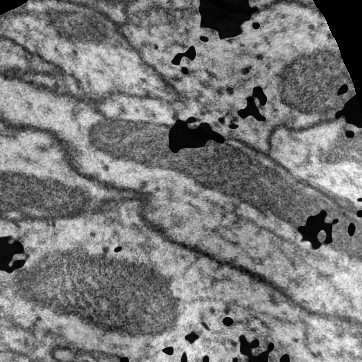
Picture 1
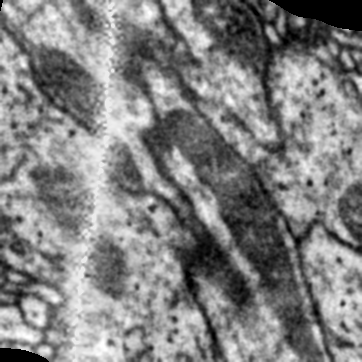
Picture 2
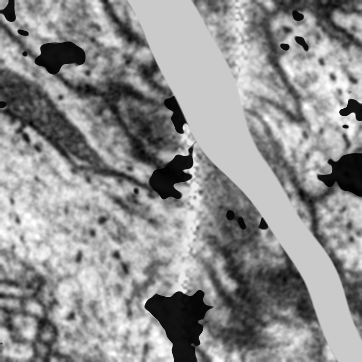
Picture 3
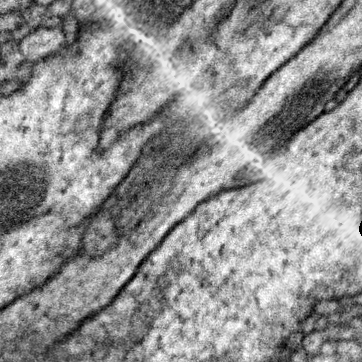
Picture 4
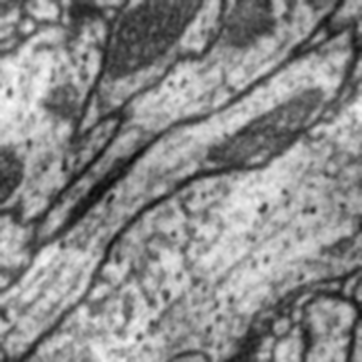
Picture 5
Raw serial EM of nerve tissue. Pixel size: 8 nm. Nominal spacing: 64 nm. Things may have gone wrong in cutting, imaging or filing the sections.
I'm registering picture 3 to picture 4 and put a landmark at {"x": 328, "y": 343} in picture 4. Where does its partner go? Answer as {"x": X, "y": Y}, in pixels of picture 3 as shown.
{"x": 18, "y": 328}

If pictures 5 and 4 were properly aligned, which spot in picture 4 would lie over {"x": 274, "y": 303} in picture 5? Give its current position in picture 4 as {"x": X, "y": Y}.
{"x": 302, "y": 316}

